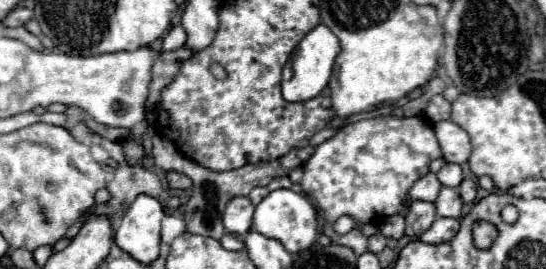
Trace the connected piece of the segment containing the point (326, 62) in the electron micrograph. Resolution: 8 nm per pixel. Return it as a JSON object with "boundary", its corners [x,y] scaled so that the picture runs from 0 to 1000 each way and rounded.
{"boundary":[[[584,86],[573,100],[544,167],[544,182],[533,201],[531,216],[516,260],[515,338],[526,375],[562,375],[584,353],[595,316],[603,309],[606,257],[614,234],[614,204],[621,197],[621,145],[610,130],[610,115]]]}

